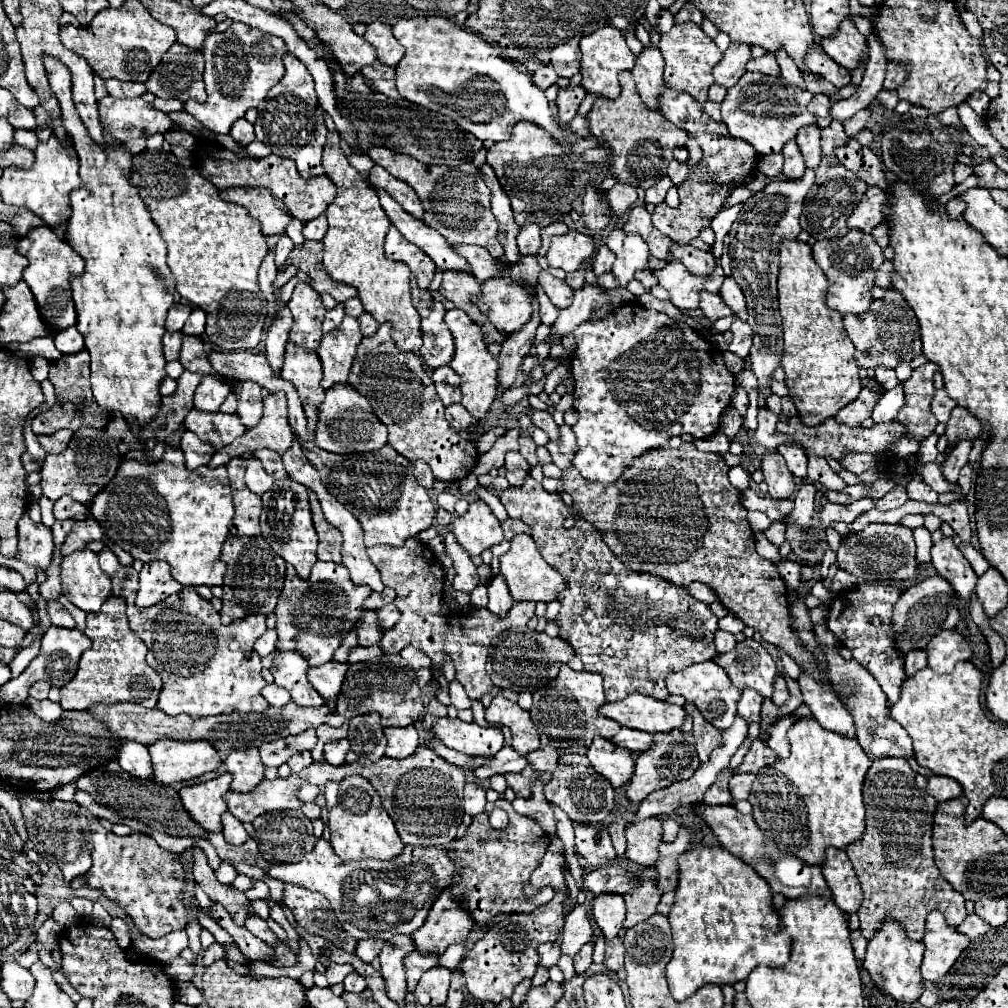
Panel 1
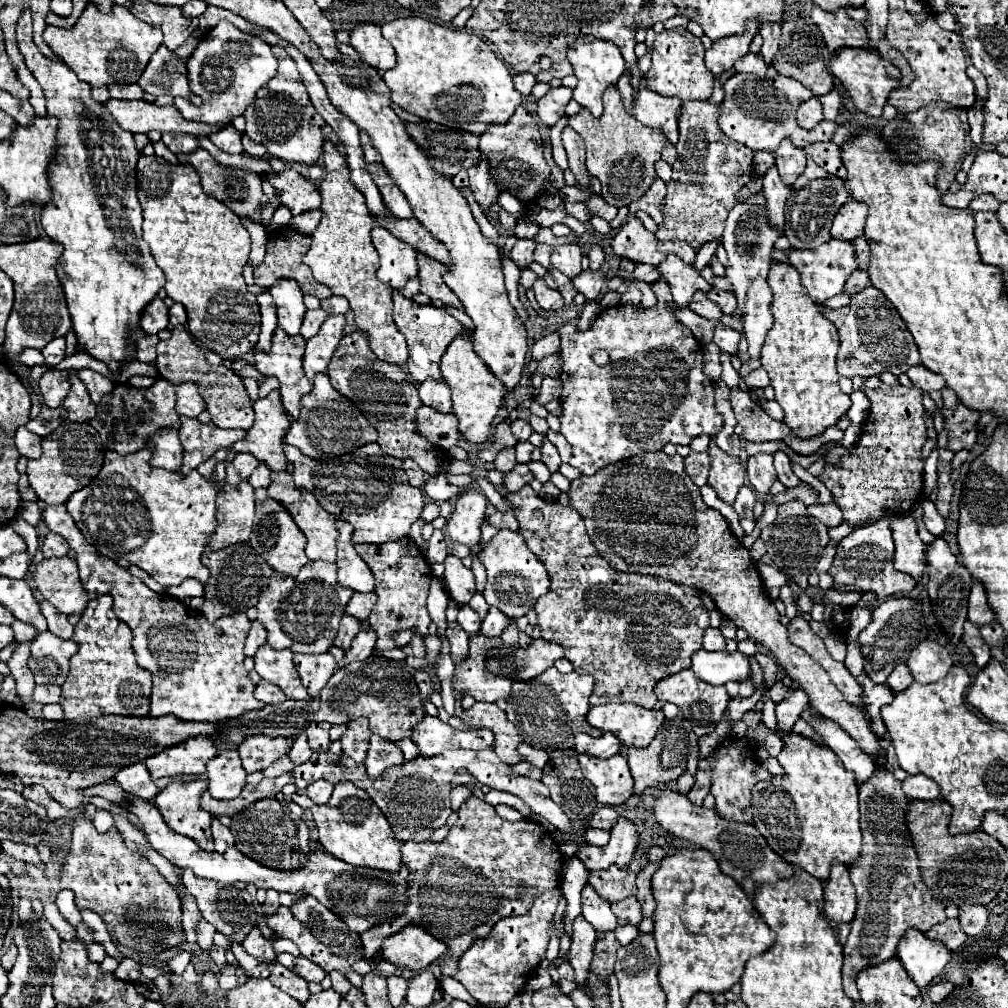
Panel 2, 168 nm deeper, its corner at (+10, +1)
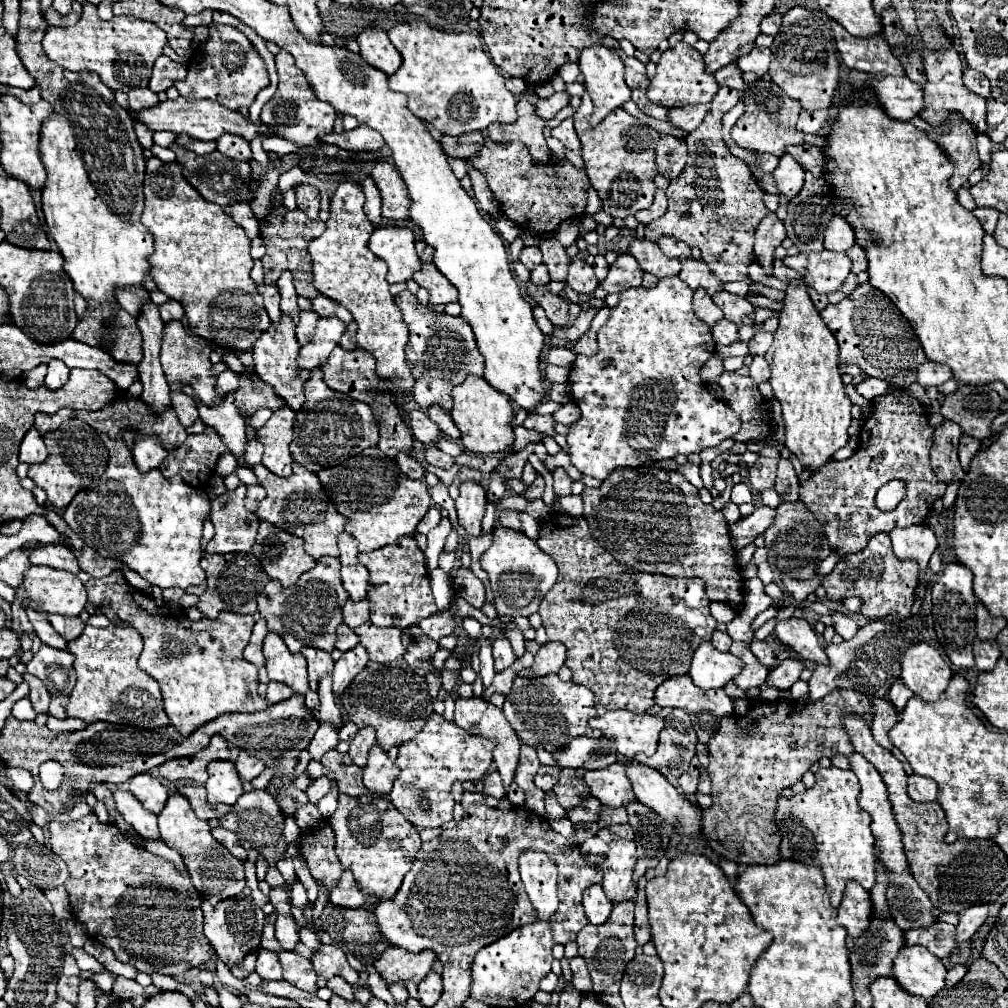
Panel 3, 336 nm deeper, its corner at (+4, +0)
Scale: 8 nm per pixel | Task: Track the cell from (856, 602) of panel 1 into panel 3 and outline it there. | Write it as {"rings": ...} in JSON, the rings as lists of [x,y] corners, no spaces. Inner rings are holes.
{"rings":[[[871,697],[871,703],[873,703],[873,723],[871,723],[871,731],[873,731],[873,737],[875,741],[885,747],[885,749],[893,749],[893,743],[889,739],[889,729],[897,723],[899,719],[899,713],[897,709],[891,705],[891,701],[887,699],[881,699],[881,697]]]}

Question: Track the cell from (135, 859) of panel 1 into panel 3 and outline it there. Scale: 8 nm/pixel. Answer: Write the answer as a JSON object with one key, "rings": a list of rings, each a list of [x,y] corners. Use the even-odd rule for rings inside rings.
{"rings":[[[69,813],[51,817],[49,845],[69,867],[65,889],[71,899],[73,917],[87,927],[89,937],[109,947],[119,961],[131,963],[143,973],[157,971],[165,975],[177,975],[191,967],[205,965],[211,959],[209,941],[203,935],[199,893],[193,889],[193,883],[187,875],[179,875],[179,883],[175,881],[171,867],[167,867],[169,861],[145,851],[143,847],[131,845],[113,823],[99,823],[95,813],[89,813],[77,821],[73,821]]]}

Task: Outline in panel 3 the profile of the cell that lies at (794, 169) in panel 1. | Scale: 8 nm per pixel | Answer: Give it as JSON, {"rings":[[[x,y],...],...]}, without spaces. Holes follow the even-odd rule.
{"rings":[[[771,211],[755,229],[755,253],[761,257],[759,265],[763,265],[765,273],[771,275],[771,265],[773,265],[773,251],[781,241],[787,237],[785,223]]]}

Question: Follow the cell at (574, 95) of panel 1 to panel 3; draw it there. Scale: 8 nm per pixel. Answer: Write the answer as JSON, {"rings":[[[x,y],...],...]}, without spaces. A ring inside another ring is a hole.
{"rings":[[[563,91],[563,93],[553,93],[551,97],[537,101],[535,113],[537,113],[541,119],[553,119],[563,107],[569,105],[569,99],[571,99],[571,95],[569,95],[567,91]]]}

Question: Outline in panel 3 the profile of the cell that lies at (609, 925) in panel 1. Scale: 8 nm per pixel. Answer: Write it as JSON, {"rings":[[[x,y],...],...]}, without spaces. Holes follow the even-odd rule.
{"rings":[[[591,885],[589,889],[585,889],[585,897],[583,897],[583,907],[585,907],[585,915],[589,919],[589,923],[593,925],[603,925],[613,909],[611,899],[605,895],[605,891],[601,889],[601,885]]]}

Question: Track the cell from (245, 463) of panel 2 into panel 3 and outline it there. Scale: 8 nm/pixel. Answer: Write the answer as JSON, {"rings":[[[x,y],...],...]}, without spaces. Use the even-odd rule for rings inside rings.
{"rings":[[[257,439],[249,441],[247,443],[247,451],[245,451],[245,463],[249,467],[255,467],[261,463],[261,455],[263,455],[263,449],[261,449],[261,443],[257,443]]]}

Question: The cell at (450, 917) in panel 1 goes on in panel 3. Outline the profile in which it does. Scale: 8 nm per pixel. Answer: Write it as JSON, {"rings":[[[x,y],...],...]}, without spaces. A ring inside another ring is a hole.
{"rings":[[[389,947],[377,959],[375,969],[381,973],[381,977],[389,985],[403,983],[403,981],[419,983],[433,969],[433,963],[437,959],[439,959],[437,953],[433,953],[431,949],[421,951],[421,953],[409,953],[401,947]]]}

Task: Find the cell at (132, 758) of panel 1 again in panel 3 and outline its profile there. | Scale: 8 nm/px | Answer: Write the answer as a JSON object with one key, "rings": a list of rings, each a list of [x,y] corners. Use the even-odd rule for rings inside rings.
{"rings":[[[139,773],[133,779],[129,779],[129,791],[145,805],[145,809],[153,813],[159,813],[169,797],[165,785],[149,773]]]}

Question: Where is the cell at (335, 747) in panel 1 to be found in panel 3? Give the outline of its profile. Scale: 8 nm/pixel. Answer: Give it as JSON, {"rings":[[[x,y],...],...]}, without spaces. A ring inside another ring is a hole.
{"rings":[[[331,677],[321,679],[319,685],[319,707],[313,711],[313,715],[317,717],[319,723],[331,723],[333,727],[339,727],[343,723],[341,711],[335,703],[335,695],[331,691]]]}

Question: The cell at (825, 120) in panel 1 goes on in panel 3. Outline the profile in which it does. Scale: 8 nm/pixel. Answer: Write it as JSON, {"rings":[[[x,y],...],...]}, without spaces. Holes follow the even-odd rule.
{"rings":[[[801,109],[799,121],[797,121],[797,131],[801,133],[819,133],[819,129],[827,123],[829,111],[807,111]]]}

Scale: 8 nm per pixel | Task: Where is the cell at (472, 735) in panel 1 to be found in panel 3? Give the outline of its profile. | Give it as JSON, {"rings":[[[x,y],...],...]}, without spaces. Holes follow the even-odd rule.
{"rings":[[[433,713],[425,727],[417,733],[413,741],[407,741],[399,749],[397,765],[401,769],[399,777],[395,779],[395,785],[389,793],[391,803],[409,819],[413,827],[419,831],[425,827],[441,827],[443,823],[453,819],[453,797],[451,797],[451,785],[453,781],[477,781],[481,779],[493,761],[493,749],[495,741],[489,741],[485,737],[471,735],[457,727],[455,723],[445,721],[441,715]],[[419,793],[425,793],[429,797],[429,807],[423,809],[417,803]]]}

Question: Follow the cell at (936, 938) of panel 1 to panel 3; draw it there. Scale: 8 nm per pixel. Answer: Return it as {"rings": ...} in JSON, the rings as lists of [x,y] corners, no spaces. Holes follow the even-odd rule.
{"rings":[[[905,945],[895,957],[893,977],[905,991],[923,999],[931,999],[945,987],[945,975],[943,961],[921,945]]]}

